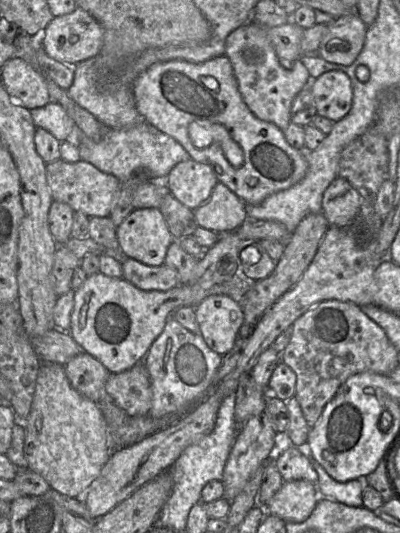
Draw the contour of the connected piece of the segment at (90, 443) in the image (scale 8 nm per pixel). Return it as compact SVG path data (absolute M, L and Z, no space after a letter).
M41 363L31 410L23 427L24 455L29 470L40 474L51 489L72 498L84 495L112 455L108 448L108 427L98 403L84 397L71 386L64 365L59 363Z

